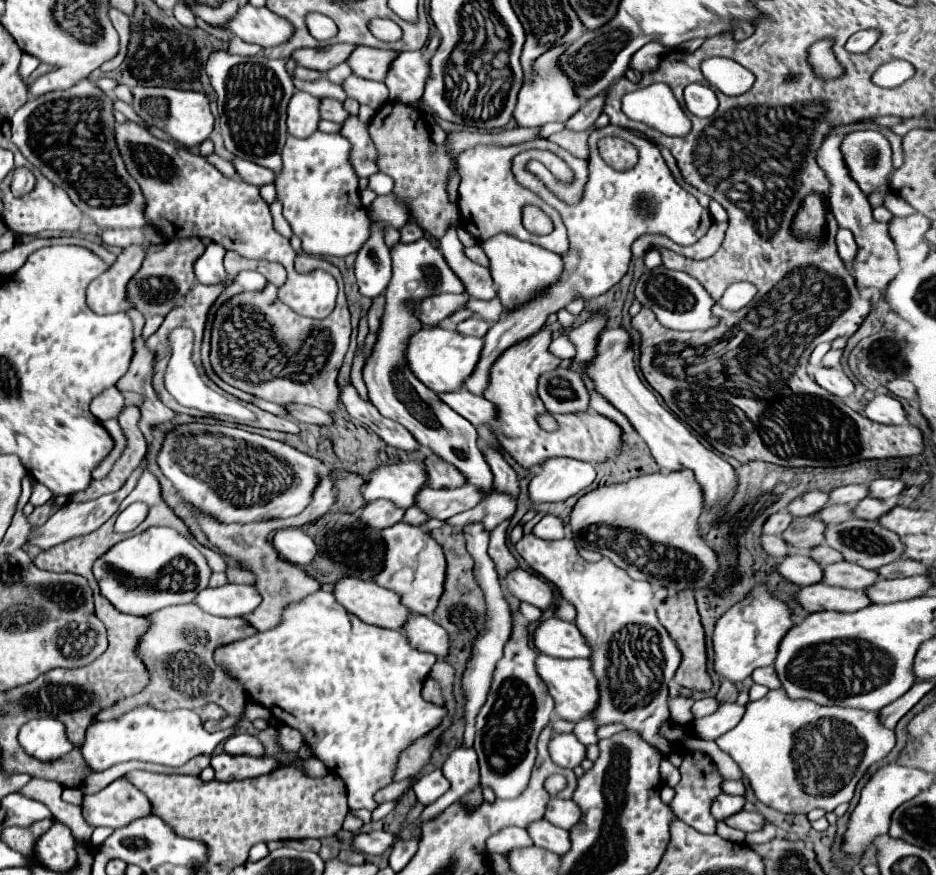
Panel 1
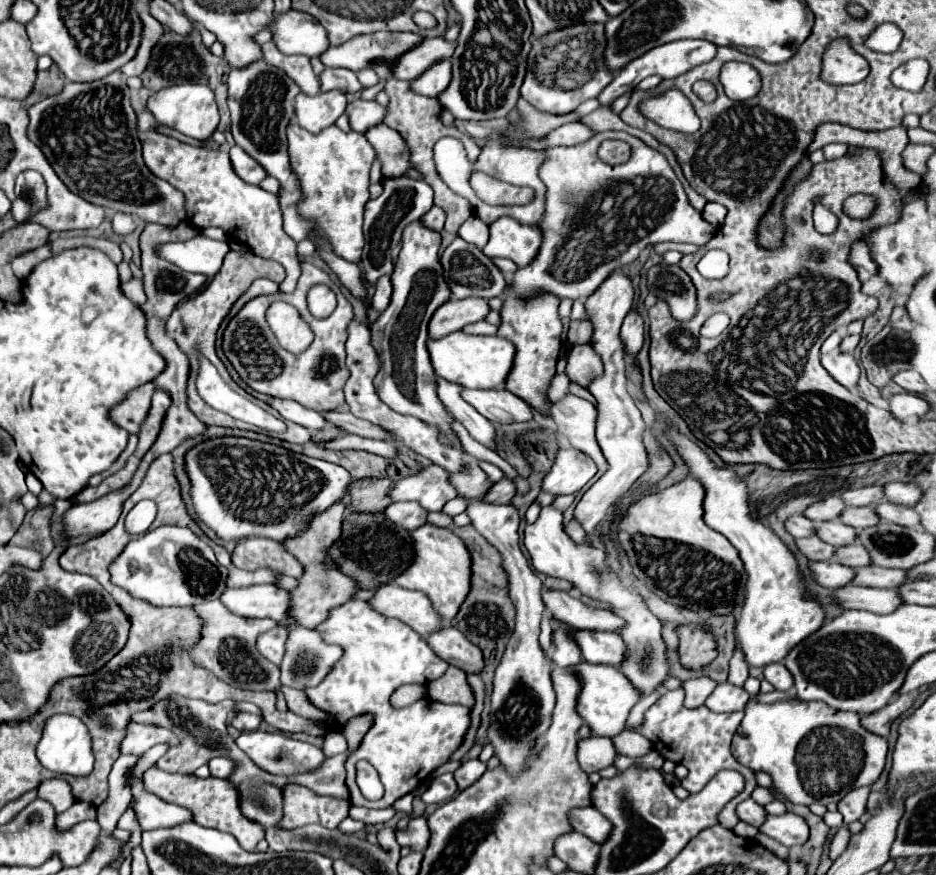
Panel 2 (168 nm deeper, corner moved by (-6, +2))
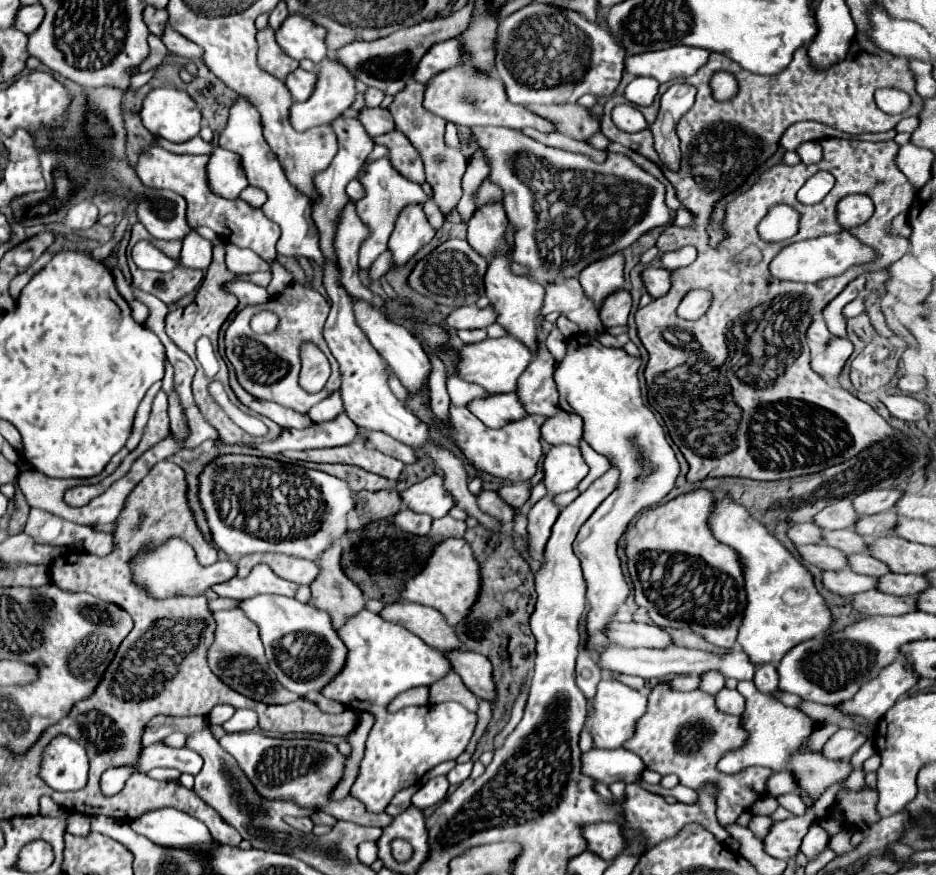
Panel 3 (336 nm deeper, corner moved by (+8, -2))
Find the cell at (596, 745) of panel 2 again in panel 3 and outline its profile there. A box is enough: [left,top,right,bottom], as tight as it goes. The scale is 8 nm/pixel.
[582,748,646,784]

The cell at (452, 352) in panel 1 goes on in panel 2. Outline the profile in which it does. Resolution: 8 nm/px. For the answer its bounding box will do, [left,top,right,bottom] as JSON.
[426,330,514,388]

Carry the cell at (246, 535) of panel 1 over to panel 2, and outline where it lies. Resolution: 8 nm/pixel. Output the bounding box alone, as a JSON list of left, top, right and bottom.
[282,500,358,628]

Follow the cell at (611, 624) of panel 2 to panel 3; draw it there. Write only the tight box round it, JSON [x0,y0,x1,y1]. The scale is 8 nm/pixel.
[608,622,674,648]

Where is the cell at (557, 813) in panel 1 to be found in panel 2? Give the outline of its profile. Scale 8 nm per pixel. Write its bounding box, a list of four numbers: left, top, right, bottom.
[568,806,610,844]

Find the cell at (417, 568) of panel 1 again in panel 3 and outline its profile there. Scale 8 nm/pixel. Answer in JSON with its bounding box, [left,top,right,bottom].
[402,538,480,626]

